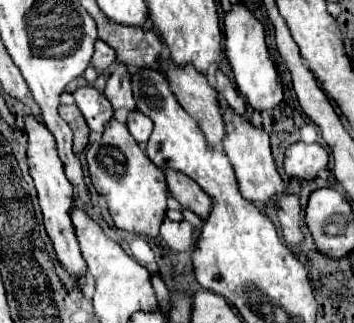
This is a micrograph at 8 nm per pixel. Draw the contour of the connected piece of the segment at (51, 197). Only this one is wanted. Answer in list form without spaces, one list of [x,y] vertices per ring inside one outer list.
[[[25,113],[25,131],[29,137],[29,147],[27,147],[27,161],[29,161],[29,173],[35,181],[39,205],[43,211],[43,223],[45,231],[51,237],[59,261],[65,265],[65,269],[77,279],[85,271],[85,261],[79,251],[79,243],[75,237],[75,229],[71,223],[71,209],[73,209],[73,185],[69,185],[69,179],[65,177],[61,159],[57,157],[57,145],[53,141],[53,135],[41,121],[37,121],[31,113]]]

